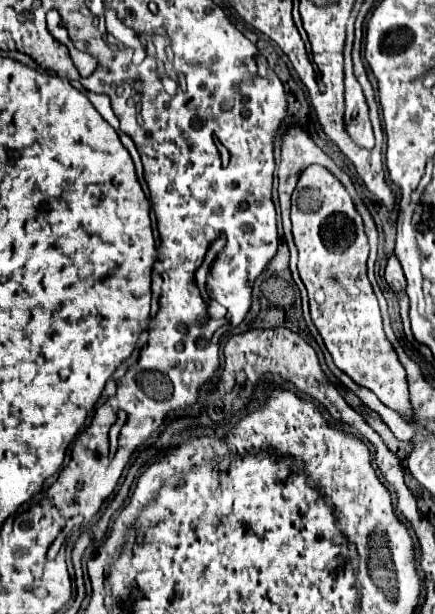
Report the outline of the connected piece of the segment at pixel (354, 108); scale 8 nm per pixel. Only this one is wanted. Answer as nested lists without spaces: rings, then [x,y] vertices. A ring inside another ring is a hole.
[[[345,63],[345,129],[361,149],[373,149],[375,139],[367,115],[367,103],[361,85],[353,75],[351,63]]]

